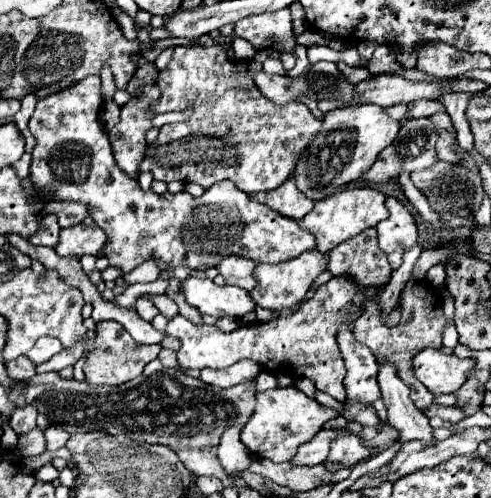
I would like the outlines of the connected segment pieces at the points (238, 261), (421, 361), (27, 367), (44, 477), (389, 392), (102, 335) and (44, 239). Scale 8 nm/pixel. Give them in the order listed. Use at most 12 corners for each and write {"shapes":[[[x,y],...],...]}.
{"shapes":[[[245,257],[217,263],[227,285],[255,287],[255,263]],[[439,349],[413,357],[415,377],[433,393],[455,393],[475,359]],[[25,355],[5,361],[9,377],[31,379],[35,365]],[[52,463],[37,471],[35,477],[43,482],[52,482],[59,471]],[[379,359],[377,381],[401,441],[431,443],[429,419],[409,399],[395,365]],[[115,321],[97,325],[85,361],[89,385],[143,373],[161,345],[141,345]],[[55,215],[41,217],[33,245],[55,247],[59,223]]]}

